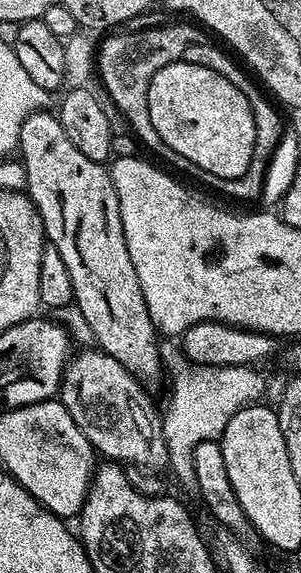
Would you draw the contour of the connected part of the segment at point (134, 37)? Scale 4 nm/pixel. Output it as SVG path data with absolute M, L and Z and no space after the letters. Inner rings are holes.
M175 21L172 25L163 25L161 27L151 27L143 31L135 31L133 33L111 33L97 49L97 75L101 77L103 85L111 97L114 105L119 109L120 113L125 117L130 126L128 128L136 137L137 141L147 150L151 149L153 152L161 155L169 162L174 163L175 166L189 172L196 174L198 169L195 164L190 163L184 156L177 155L171 147L158 134L156 127L153 126L153 119L149 114L149 85L152 82L153 76L162 67L168 66L169 63L177 60L182 60L186 50L185 41L181 39L181 31L183 31L183 21Z

